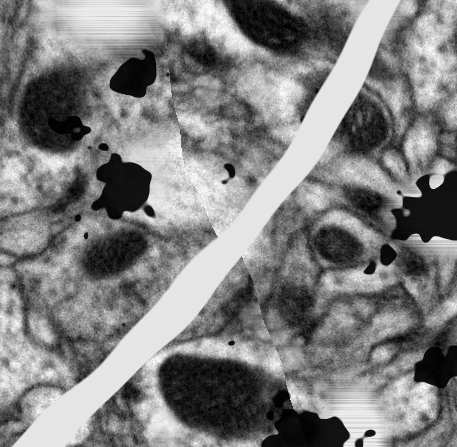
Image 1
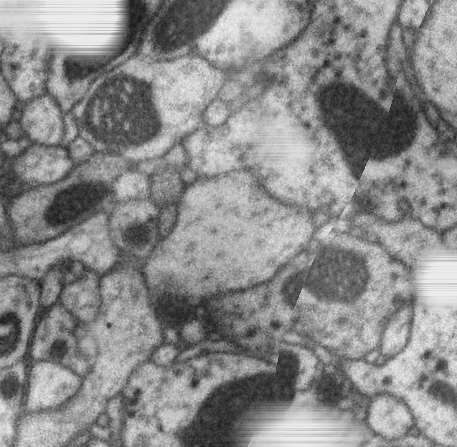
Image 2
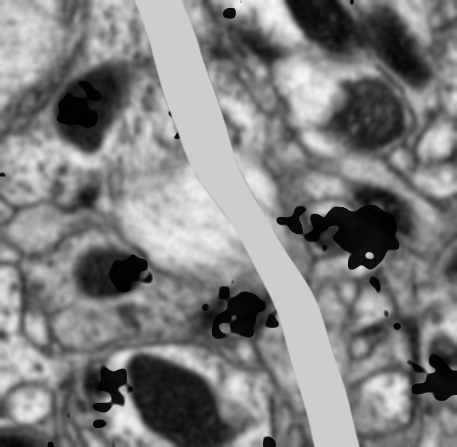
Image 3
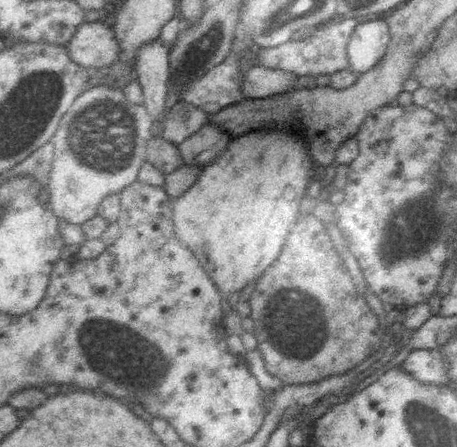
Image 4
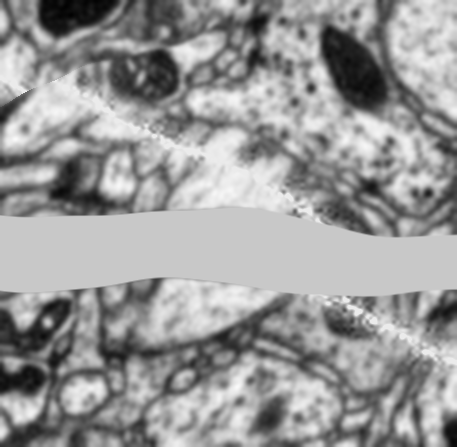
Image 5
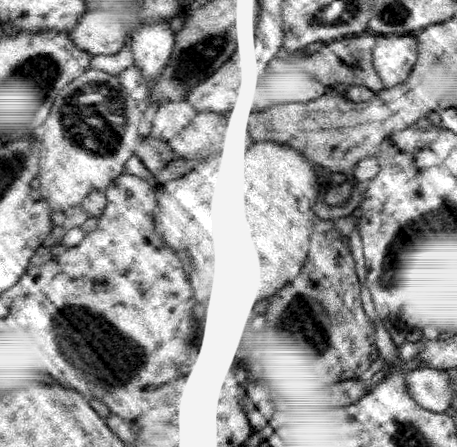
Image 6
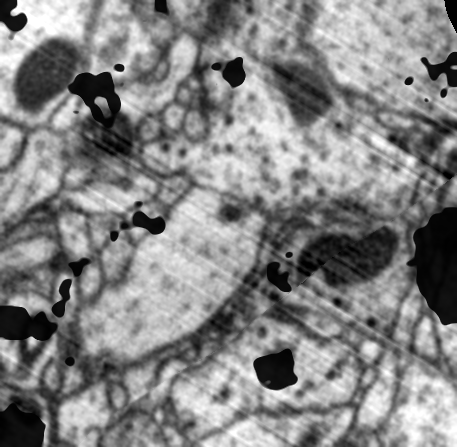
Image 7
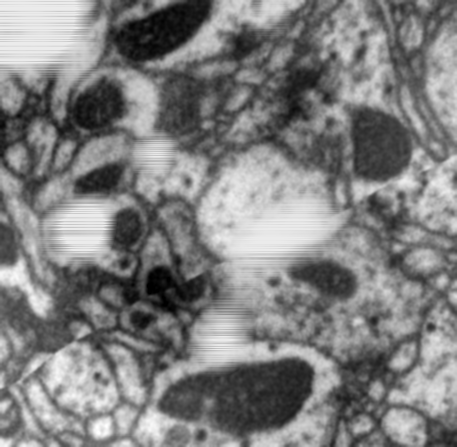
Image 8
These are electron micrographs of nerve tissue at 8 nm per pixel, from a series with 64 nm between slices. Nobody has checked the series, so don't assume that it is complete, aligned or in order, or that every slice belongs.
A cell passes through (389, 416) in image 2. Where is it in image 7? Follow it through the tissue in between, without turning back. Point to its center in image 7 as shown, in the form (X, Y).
(425, 346)

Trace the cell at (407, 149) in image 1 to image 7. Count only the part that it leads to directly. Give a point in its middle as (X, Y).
(1, 142)

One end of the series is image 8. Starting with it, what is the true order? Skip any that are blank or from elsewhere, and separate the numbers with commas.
8, 1, 3, 2, 6, 4, 5, 7

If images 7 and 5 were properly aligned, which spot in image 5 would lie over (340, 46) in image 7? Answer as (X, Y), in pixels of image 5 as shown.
(397, 46)

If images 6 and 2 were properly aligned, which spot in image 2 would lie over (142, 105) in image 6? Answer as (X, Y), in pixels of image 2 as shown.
(111, 162)

